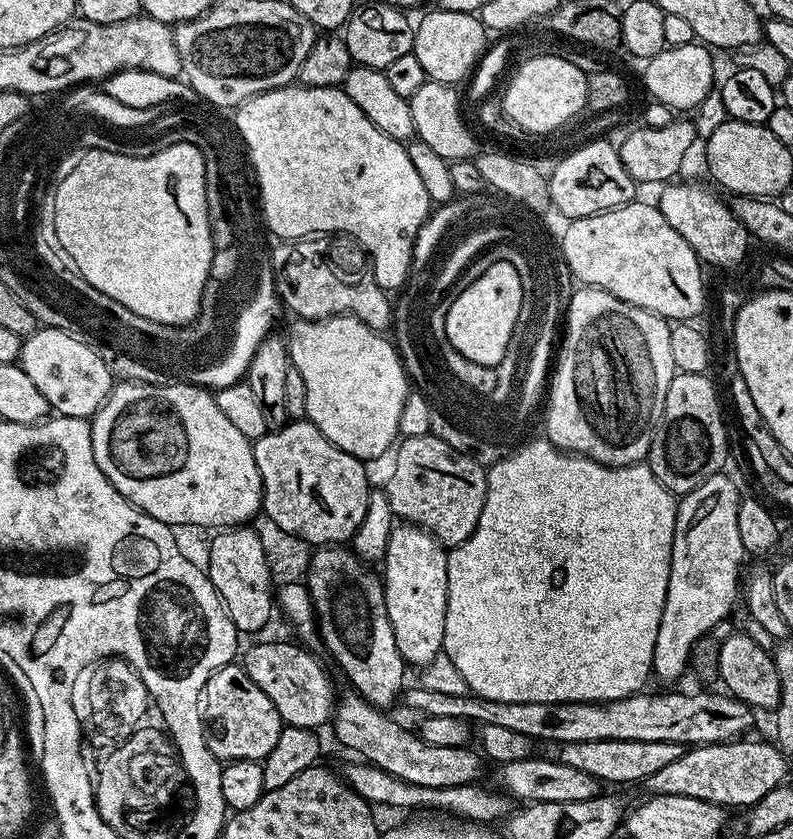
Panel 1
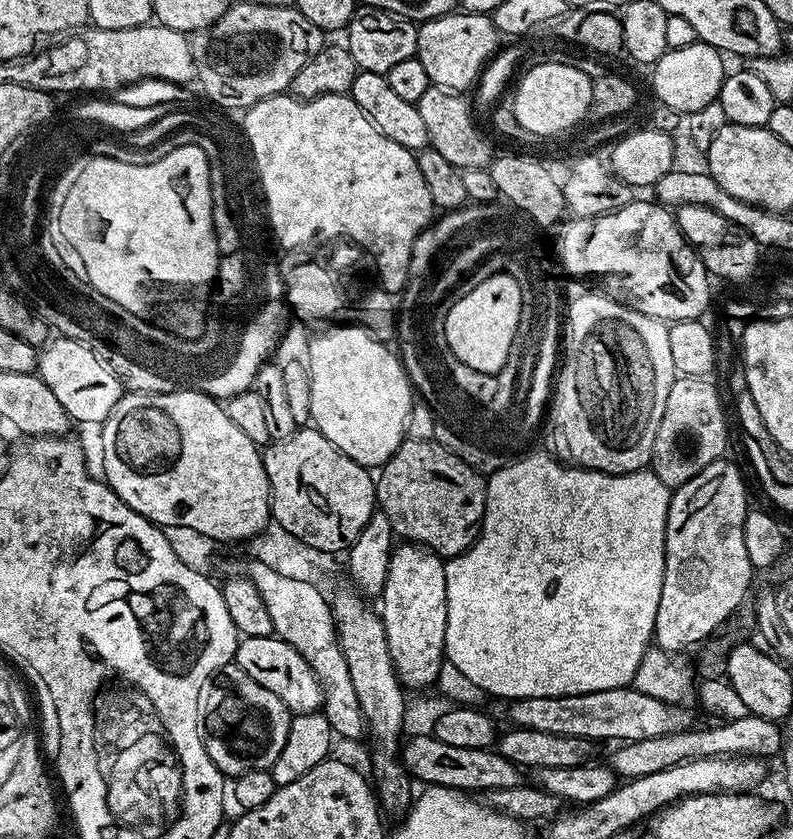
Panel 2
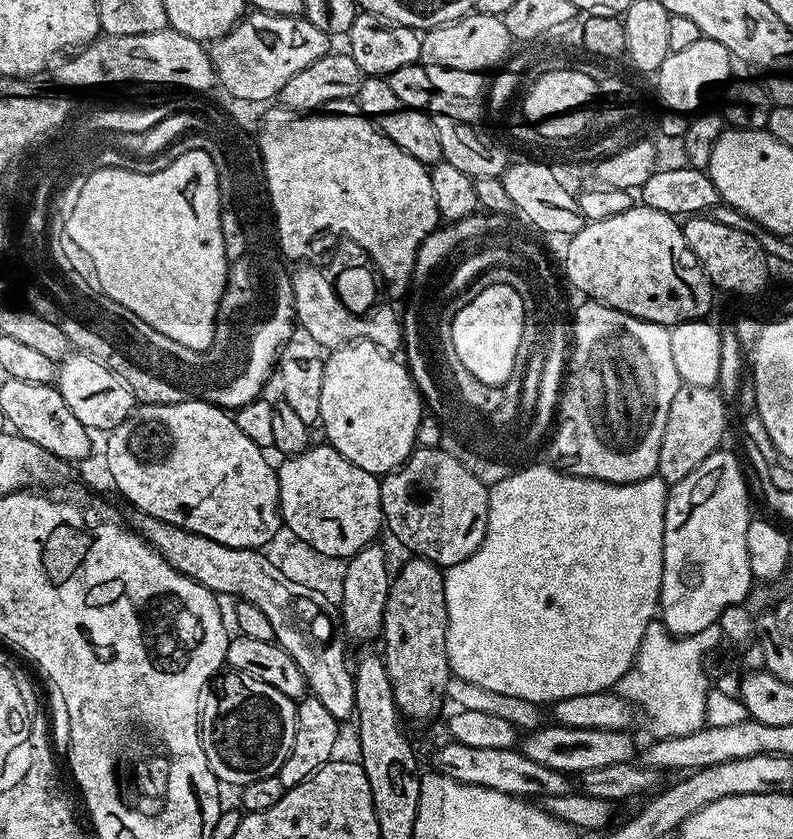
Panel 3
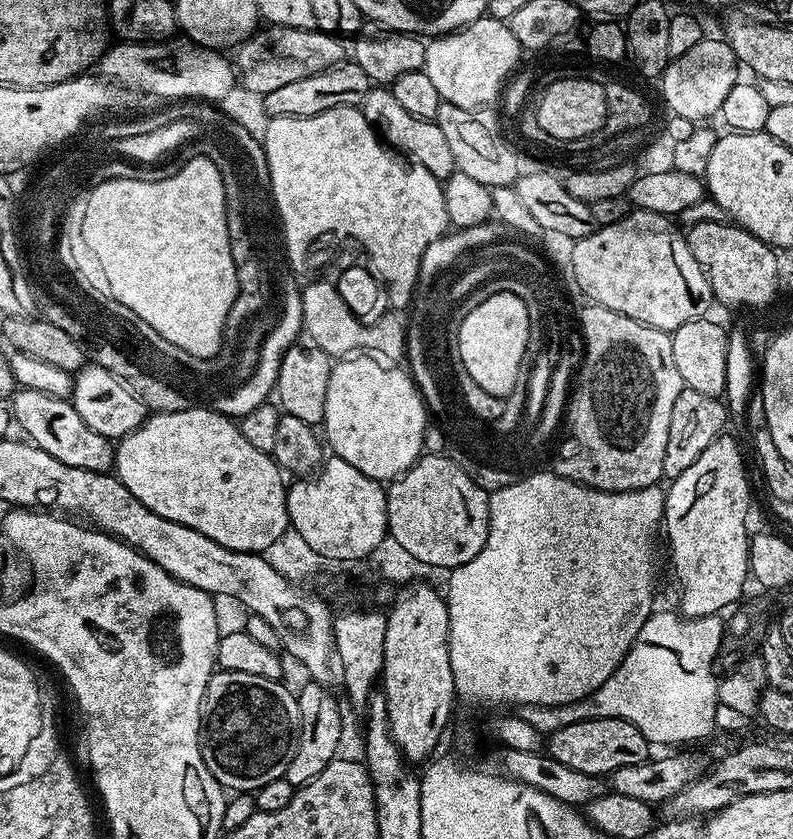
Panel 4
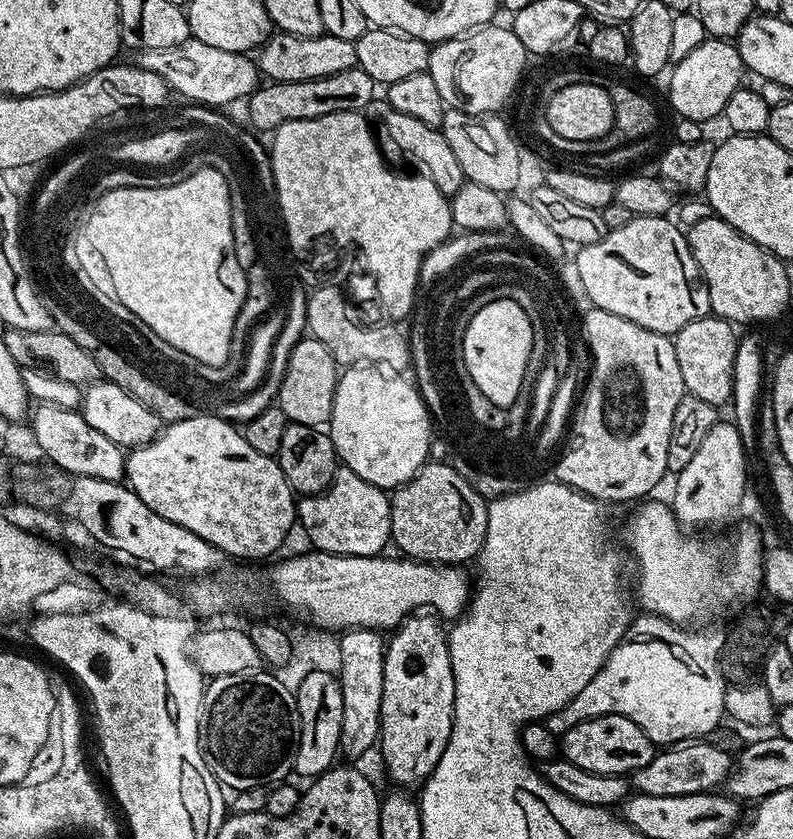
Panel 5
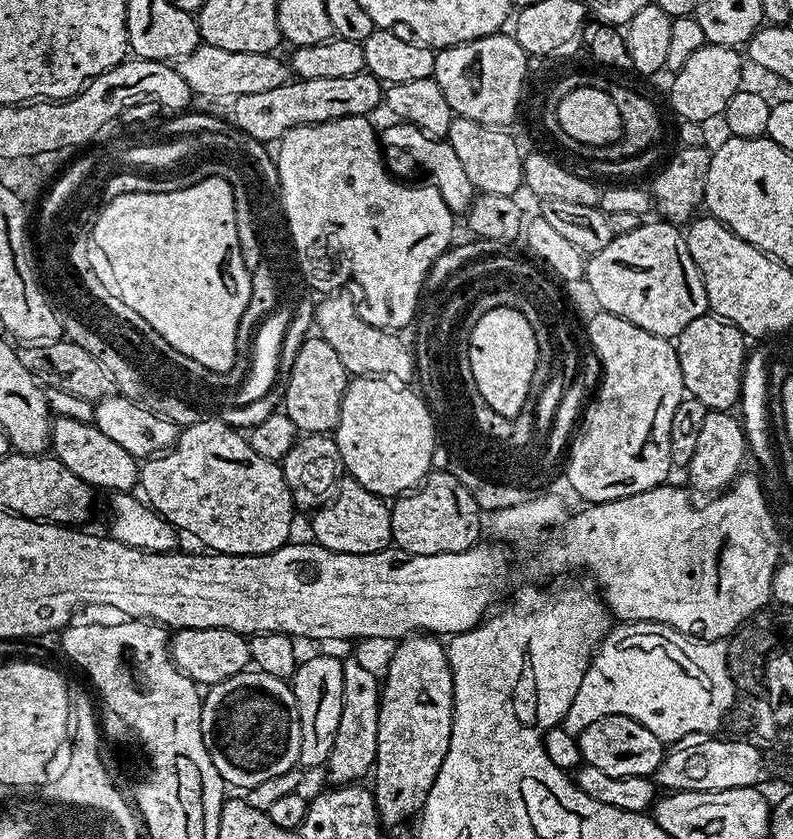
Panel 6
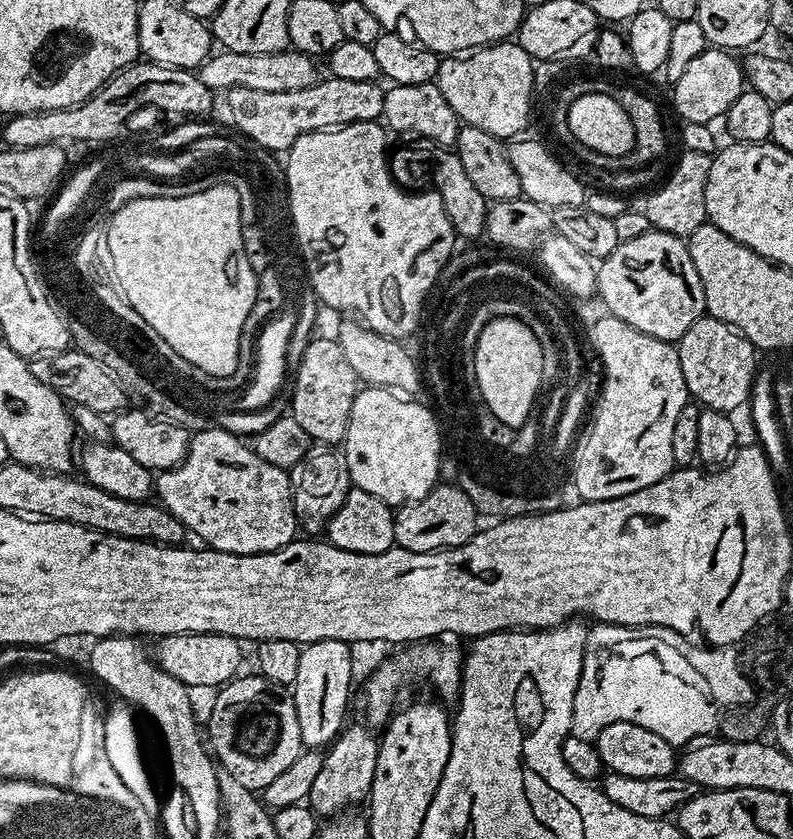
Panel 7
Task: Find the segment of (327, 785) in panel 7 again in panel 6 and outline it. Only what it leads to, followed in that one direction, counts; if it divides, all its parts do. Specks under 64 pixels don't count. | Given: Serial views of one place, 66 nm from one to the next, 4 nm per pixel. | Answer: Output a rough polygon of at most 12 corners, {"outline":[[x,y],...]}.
{"outline":[[343,665],[332,786],[363,781],[378,750],[381,681]]}

